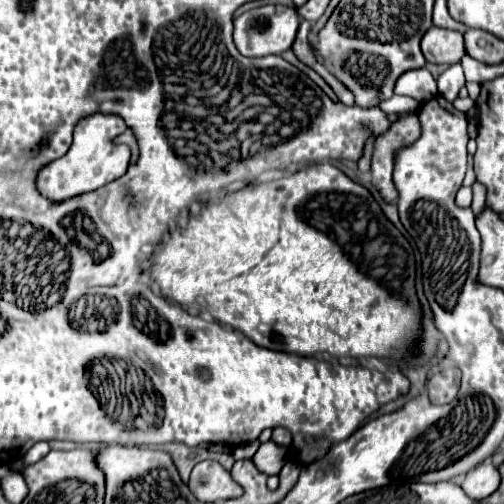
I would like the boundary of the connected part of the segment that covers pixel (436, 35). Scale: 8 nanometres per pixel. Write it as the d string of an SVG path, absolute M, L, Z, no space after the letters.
M430 27L422 37L422 53L428 63L436 65L454 65L466 55L464 37L452 29Z

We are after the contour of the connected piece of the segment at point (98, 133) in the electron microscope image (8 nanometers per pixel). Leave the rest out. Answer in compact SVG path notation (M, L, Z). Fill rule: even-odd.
M96 113L92 117L82 119L76 125L70 151L64 157L46 165L38 173L38 181L36 181L38 191L52 201L64 201L68 197L76 197L80 193L94 191L122 177L130 165L130 149L126 145L116 143L116 137L122 135L124 131L126 131L126 123L116 115Z

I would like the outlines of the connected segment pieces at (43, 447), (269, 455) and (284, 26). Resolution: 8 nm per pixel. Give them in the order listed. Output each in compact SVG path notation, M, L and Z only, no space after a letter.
M40 441L40 443L36 443L36 445L26 453L24 461L26 461L26 463L36 463L36 461L42 459L44 455L48 455L48 451L50 451L48 443L46 443L46 441Z
M266 441L260 445L252 461L266 475L278 475L278 471L286 463L286 447L280 447L274 441Z
M264 5L252 11L242 13L238 19L234 19L233 41L236 49L244 57L264 57L264 55L280 55L294 43L296 31L300 25L300 17L296 9L284 7L284 5Z

